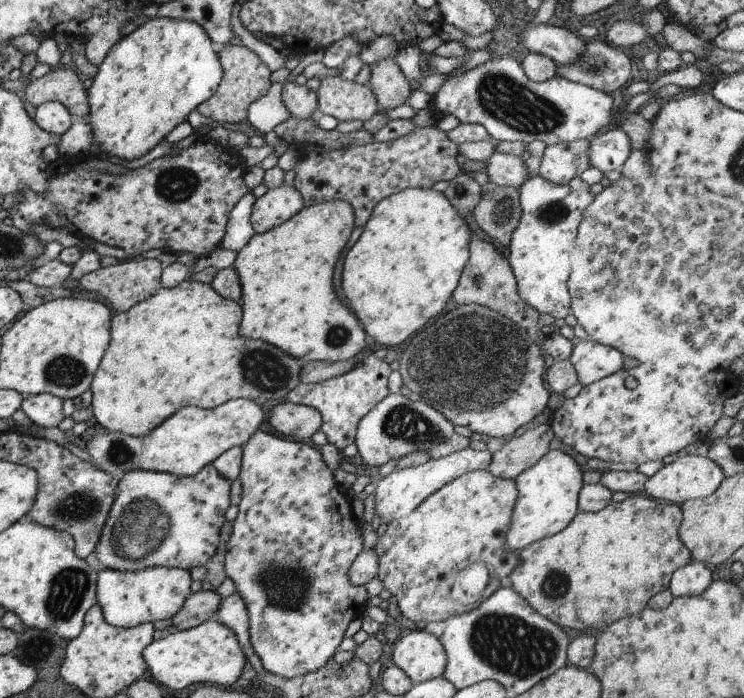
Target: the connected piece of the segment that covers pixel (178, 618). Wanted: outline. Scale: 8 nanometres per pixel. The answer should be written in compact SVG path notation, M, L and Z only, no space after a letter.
M200 590L189 595L186 602L183 603L182 610L170 618L172 625L181 630L215 619L221 599L215 590Z

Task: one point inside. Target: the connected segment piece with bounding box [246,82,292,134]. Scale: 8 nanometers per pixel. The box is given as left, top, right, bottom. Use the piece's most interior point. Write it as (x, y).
(263, 114)

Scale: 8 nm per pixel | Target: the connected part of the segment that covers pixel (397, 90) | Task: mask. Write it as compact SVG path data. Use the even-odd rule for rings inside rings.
M383 58L377 60L368 66L370 70L370 79L367 86L371 89L371 92L376 98L379 109L392 109L406 102L406 98L410 92L410 86L403 77L403 73L399 69L394 58Z

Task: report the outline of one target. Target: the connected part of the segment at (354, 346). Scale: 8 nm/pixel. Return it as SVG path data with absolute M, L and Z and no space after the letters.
M332 200L321 201L320 203L308 207L304 206L297 214L294 214L289 220L286 220L278 227L272 228L270 231L260 235L254 234L246 246L243 247L242 250L238 250L234 262L231 264L238 274L240 287L243 288L240 298L242 315L238 333L248 339L253 338L253 340L255 340L255 338L259 338L259 340L265 340L266 343L280 348L283 352L286 352L289 356L296 358L303 364L309 361L343 362L361 352L361 350L365 348L366 332L359 324L358 318L355 318L355 316L343 306L343 302L341 302L341 300L335 296L335 292L333 292L333 268L335 268L335 262L337 262L339 254L343 252L343 248L345 248L345 244L347 244L347 238L349 238L349 236L354 238L355 234L351 234L353 228L355 228L355 226L352 206L346 200Z

